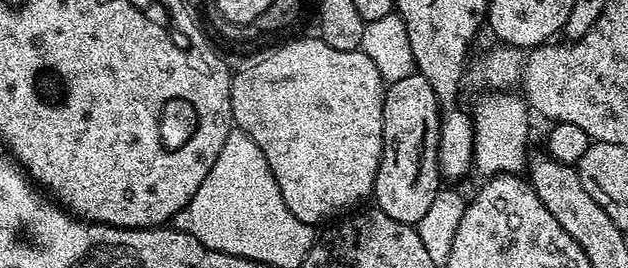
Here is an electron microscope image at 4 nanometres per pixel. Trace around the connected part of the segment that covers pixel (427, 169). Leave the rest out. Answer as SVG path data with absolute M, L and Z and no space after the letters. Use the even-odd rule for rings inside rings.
M416 73L385 88L383 149L372 198L377 199L376 210L387 213L387 217L395 217L395 221L417 224L423 213L427 213L431 201L435 201L437 192L442 190L443 180L437 160L442 110L435 89Z

